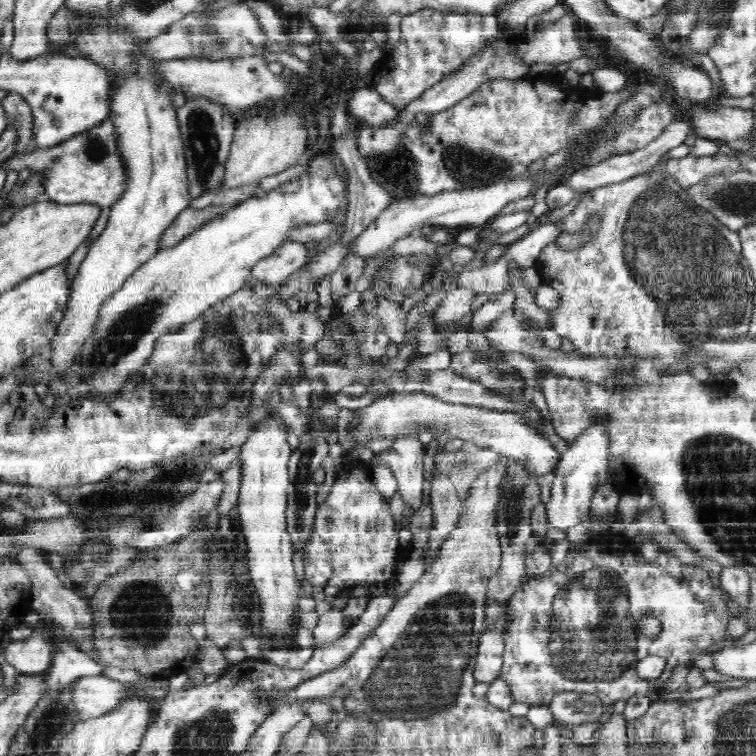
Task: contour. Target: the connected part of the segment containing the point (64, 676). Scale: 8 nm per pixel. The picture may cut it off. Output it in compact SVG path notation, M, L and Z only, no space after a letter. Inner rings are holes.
M53 638L52 644L53 658L46 674L45 694L58 694L64 686L81 676L102 675L102 671L107 667L104 663L84 655L84 651L80 651L70 642L60 642L58 650L55 650Z

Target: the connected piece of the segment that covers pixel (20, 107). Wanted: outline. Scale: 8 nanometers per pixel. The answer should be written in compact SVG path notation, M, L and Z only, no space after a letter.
M8 91L8 95L1 101L6 113L8 124L16 127L18 133L18 144L16 144L15 154L29 152L33 140L34 119L30 105L18 94Z

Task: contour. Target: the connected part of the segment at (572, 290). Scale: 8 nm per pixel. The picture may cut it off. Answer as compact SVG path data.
M660 158L659 164L656 164L648 174L642 176L634 176L630 180L622 180L618 183L610 183L589 190L579 200L578 205L570 214L562 218L560 233L581 233L581 228L589 221L589 218L598 213L600 219L600 228L596 232L596 236L592 236L586 244L574 248L574 250L561 250L555 242L552 242L542 250L535 266L542 275L543 285L548 285L556 292L560 293L562 302L558 304L556 310L550 310L550 319L552 326L560 338L568 338L572 341L573 352L586 355L586 357L595 357L602 355L608 359L632 359L634 366L632 368L624 368L624 370L616 370L612 376L604 383L610 386L632 386L636 382L652 382L663 377L664 371L670 364L674 362L690 362L689 358L681 360L681 356L688 351L696 350L705 340L708 339L737 339L743 337L749 332L749 324L753 313L753 292L755 289L755 281L752 277L750 265L744 259L742 243L740 243L739 234L726 228L712 214L696 206L689 199L688 193L681 186L676 186L672 192L672 184L674 182L663 182L667 174L663 172L663 164L670 158Z

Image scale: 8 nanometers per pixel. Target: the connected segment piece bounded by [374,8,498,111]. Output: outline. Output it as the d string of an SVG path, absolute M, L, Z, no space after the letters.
M422 8L404 15L400 29L396 50L383 54L376 64L380 80L374 90L384 102L401 111L426 90L462 69L469 59L476 58L480 50L484 50L484 46L498 36L498 20L492 14Z

